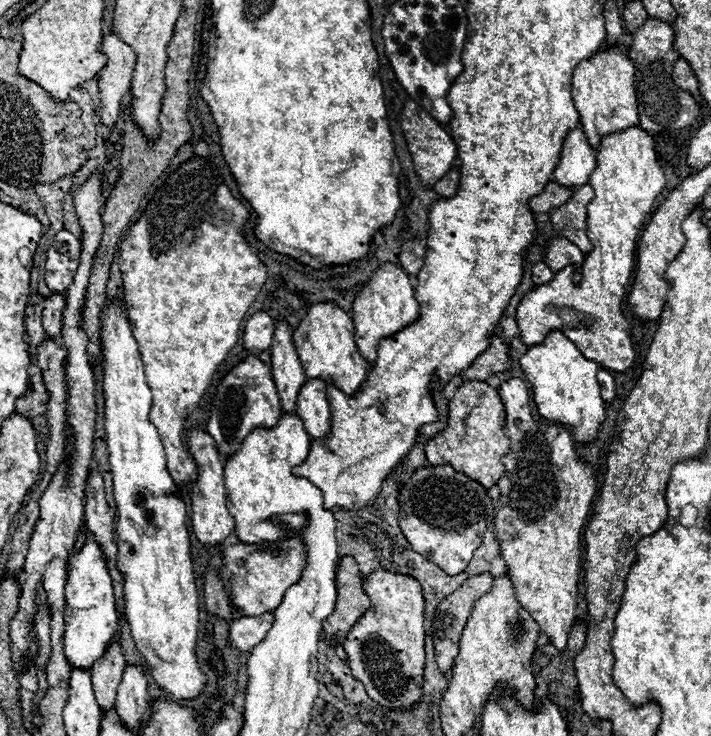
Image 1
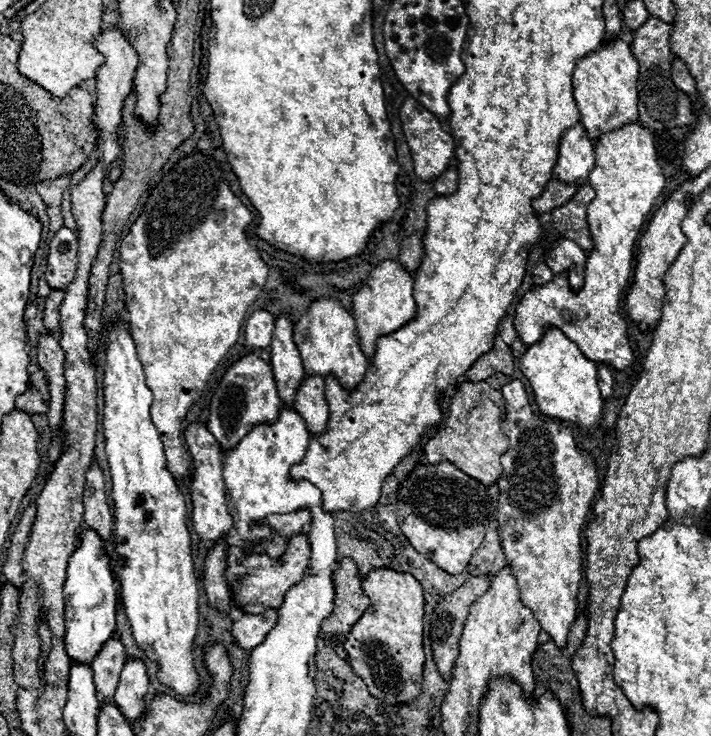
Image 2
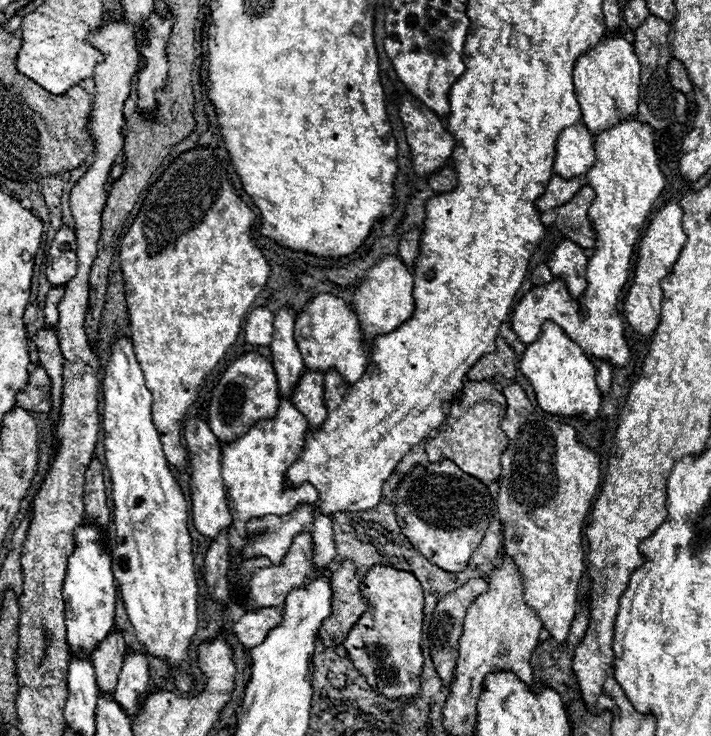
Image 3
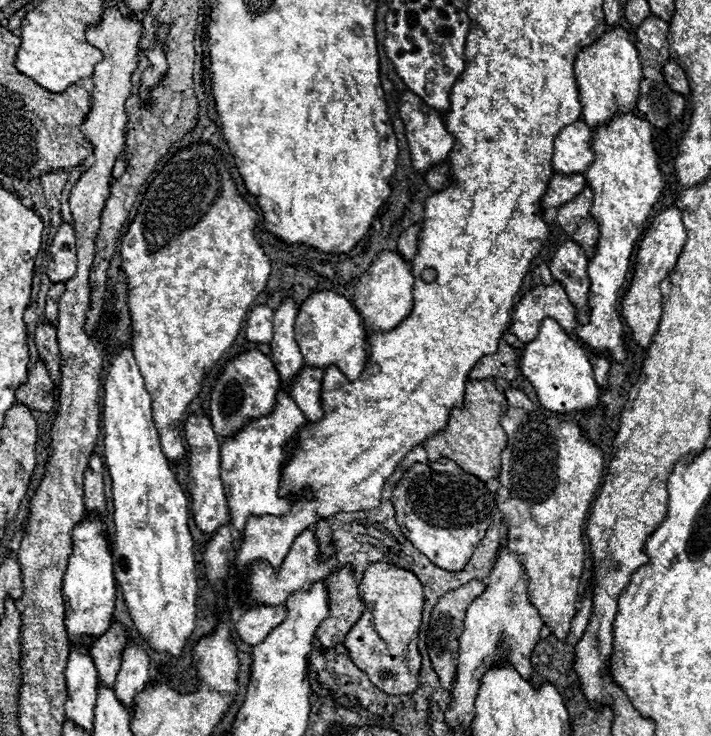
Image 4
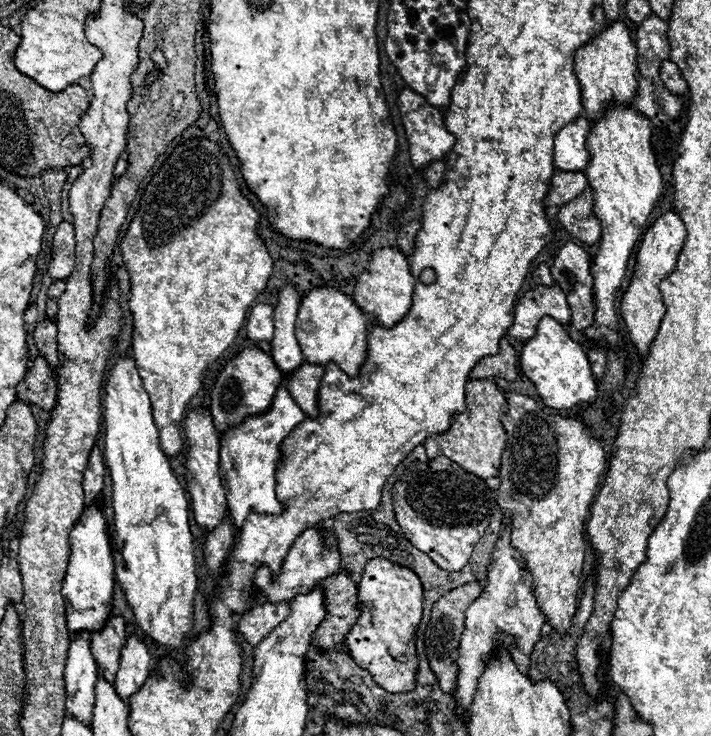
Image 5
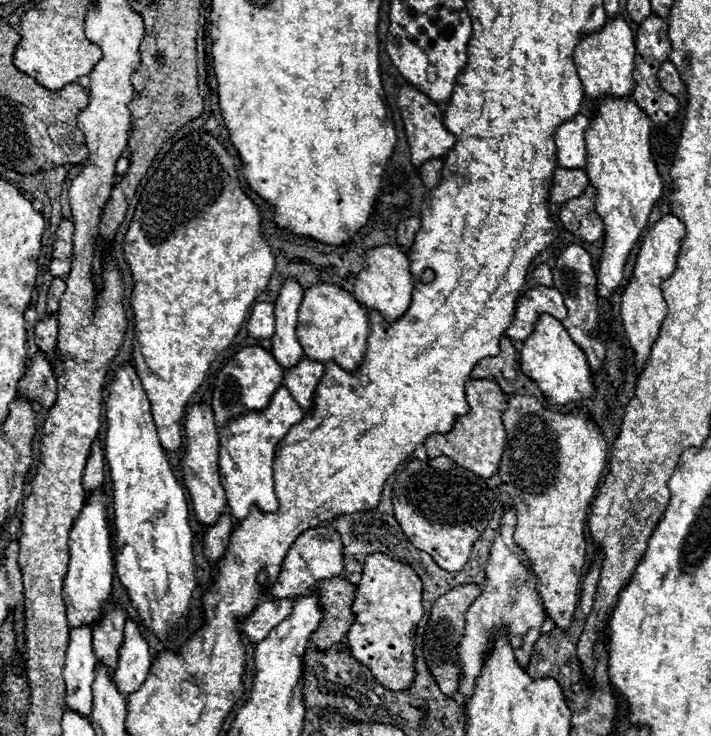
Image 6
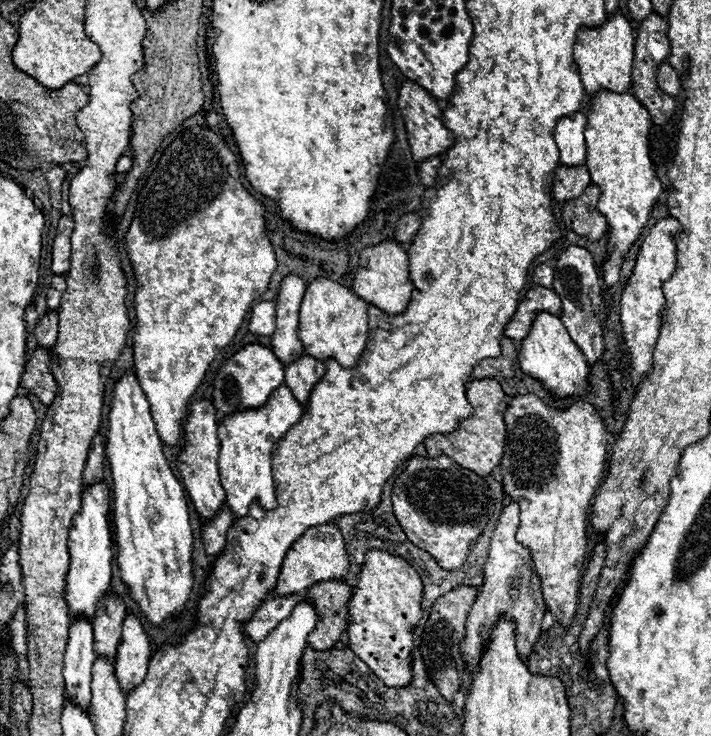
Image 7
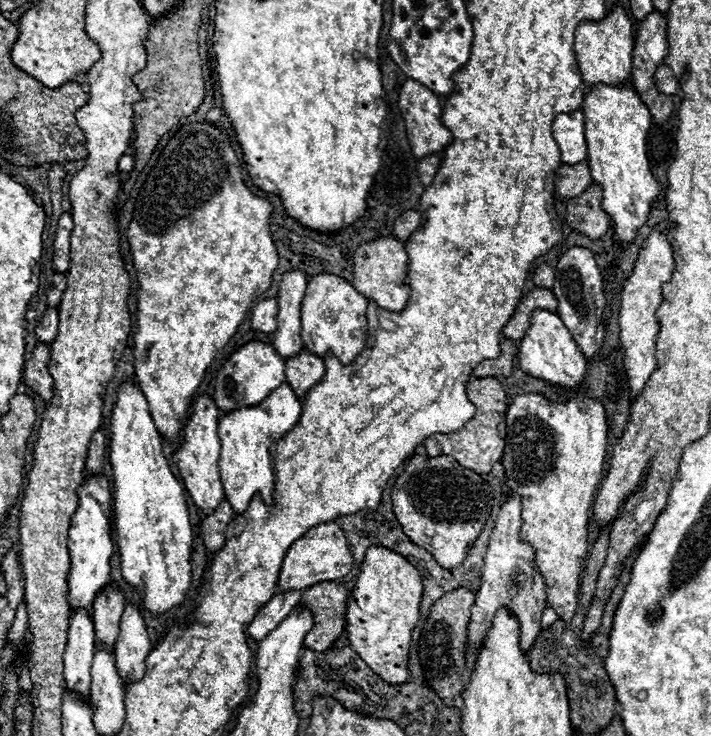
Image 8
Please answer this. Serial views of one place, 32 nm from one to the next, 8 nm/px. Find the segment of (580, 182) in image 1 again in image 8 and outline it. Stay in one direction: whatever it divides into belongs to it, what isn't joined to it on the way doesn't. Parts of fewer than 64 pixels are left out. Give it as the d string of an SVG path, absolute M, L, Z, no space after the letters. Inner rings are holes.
M580 110L558 114L552 122L552 134L564 164L578 164L586 160L588 150L584 138L584 114Z

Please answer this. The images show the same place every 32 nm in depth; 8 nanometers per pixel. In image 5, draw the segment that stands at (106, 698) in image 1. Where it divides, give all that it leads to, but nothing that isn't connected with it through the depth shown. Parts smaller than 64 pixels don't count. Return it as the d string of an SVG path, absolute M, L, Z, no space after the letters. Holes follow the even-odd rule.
M110 614L104 628L100 632L92 632L92 654L96 658L96 664L108 676L110 682L114 682L116 670L118 670L118 660L120 660L120 650L126 642L124 634L126 622L120 614Z

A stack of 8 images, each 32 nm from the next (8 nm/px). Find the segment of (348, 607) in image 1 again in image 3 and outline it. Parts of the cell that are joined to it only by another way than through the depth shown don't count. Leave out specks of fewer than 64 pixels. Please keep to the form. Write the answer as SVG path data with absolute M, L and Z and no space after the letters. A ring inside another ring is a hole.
M344 562L336 572L332 572L332 612L318 630L318 638L324 646L334 648L342 644L350 628L366 612L366 600L360 594L358 584L360 580L356 578L356 566L352 562Z

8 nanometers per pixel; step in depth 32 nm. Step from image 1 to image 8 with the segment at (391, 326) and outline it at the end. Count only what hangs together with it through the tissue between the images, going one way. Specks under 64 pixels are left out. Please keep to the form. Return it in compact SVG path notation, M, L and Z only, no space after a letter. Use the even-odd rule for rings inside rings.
M382 236L370 242L360 244L352 254L352 284L358 292L362 292L366 298L372 298L380 308L386 308L390 312L400 312L408 304L410 290L400 288L404 276L406 276L406 264L408 256L404 250L404 244L394 236Z

